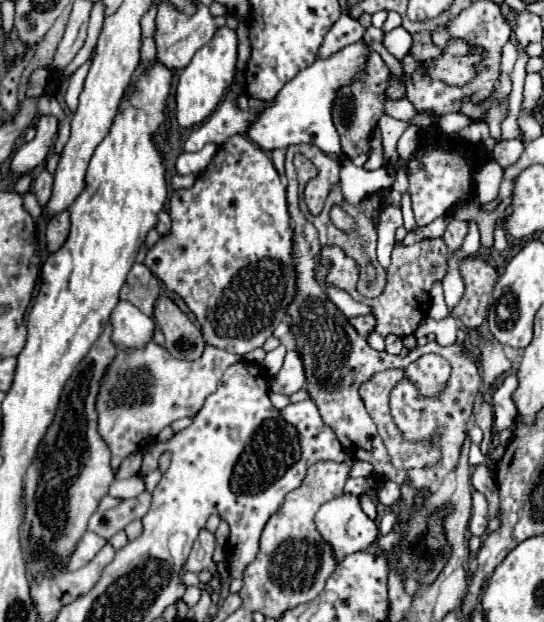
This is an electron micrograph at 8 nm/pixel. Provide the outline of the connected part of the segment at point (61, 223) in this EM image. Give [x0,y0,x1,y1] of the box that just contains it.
[44,211,70,253]

